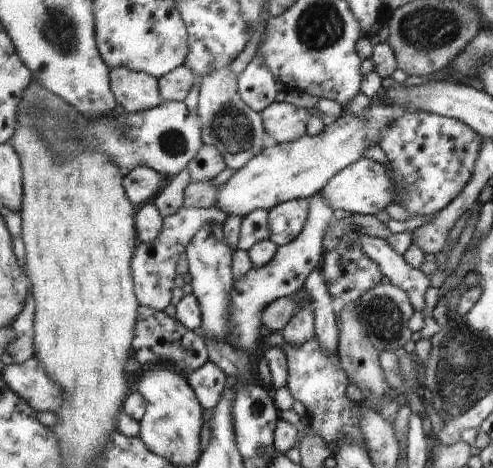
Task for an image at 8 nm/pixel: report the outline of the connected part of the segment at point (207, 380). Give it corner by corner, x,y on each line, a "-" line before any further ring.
209,360
201,368
189,373
188,379
192,383
192,389
196,391
201,406
207,409
219,404
228,376
217,363

